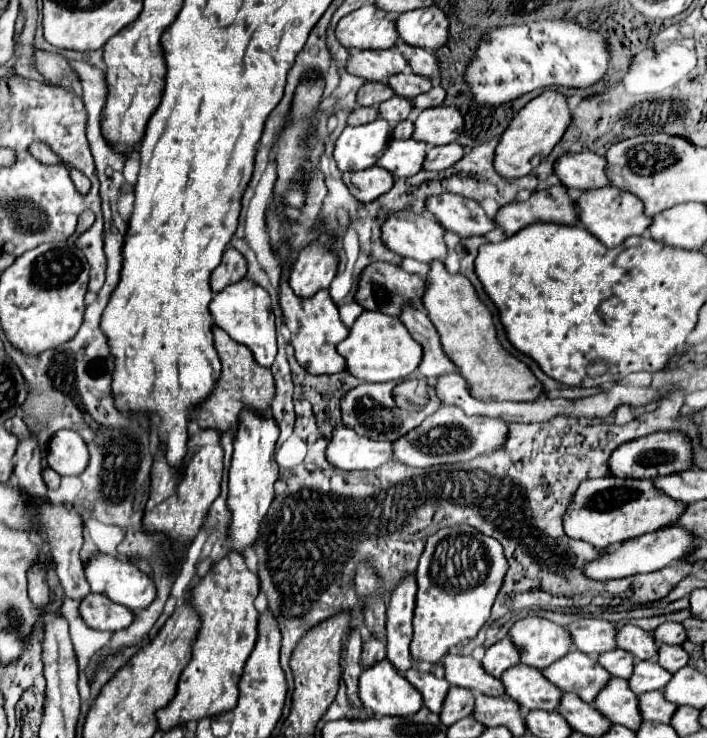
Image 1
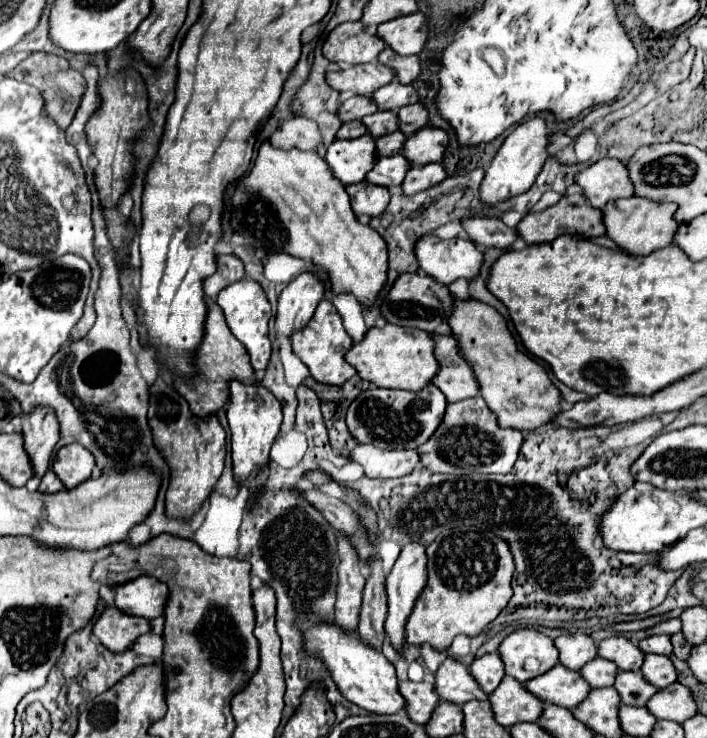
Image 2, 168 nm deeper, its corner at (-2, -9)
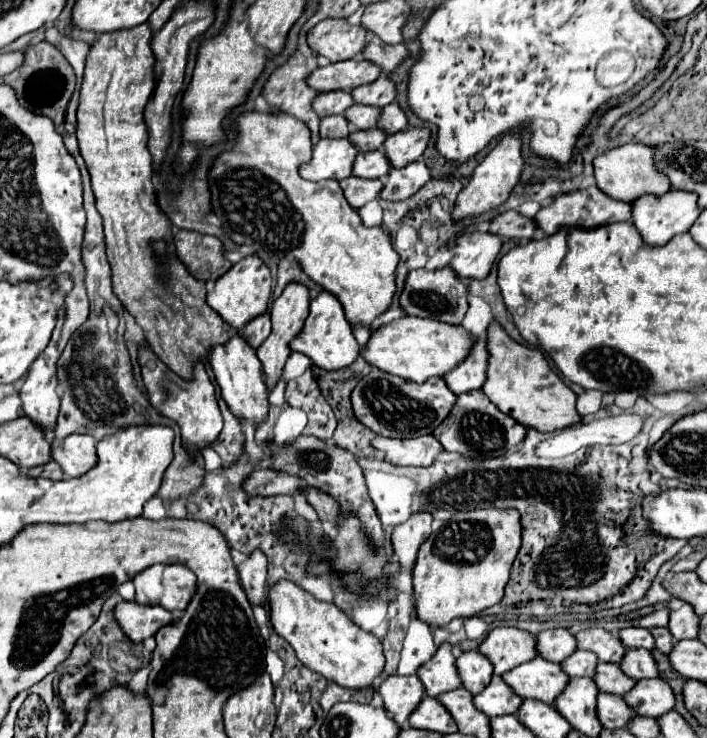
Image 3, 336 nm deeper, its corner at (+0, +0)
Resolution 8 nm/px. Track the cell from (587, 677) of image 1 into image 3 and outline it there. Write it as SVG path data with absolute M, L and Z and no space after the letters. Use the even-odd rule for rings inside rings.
M543 657L507 671L503 679L519 697L539 699L543 703L555 703L559 691L569 683L569 675L561 671L561 663L549 663Z

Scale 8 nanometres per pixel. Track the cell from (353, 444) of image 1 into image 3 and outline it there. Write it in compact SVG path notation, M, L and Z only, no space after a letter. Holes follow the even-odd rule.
M423 435L415 439L383 439L375 437L371 447L377 451L379 459L391 465L431 465L435 455L443 451L441 443L433 435Z

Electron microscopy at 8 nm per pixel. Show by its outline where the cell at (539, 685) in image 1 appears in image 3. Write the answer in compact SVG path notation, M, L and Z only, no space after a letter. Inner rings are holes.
M493 675L491 683L479 695L475 695L473 703L487 717L499 717L517 713L517 707L521 707L523 699L501 679L501 675Z

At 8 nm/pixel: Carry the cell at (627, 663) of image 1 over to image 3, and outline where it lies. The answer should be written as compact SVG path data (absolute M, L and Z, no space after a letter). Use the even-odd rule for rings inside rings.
M577 649L571 657L561 663L561 667L569 677L593 677L597 673L597 663L597 655L593 655L591 651Z

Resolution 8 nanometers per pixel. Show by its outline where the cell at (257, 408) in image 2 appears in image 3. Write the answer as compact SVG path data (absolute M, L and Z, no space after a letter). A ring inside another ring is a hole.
M233 335L229 343L213 347L209 361L215 373L217 385L221 387L221 397L227 403L229 411L239 421L249 421L251 425L259 427L267 419L267 413L269 413L269 389L263 379L263 369L255 355L255 349L251 349L239 335Z

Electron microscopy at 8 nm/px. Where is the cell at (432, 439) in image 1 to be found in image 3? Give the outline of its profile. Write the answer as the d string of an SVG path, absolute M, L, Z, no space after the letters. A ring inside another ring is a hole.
M469 391L457 395L457 403L453 405L453 413L433 431L435 439L443 445L445 451L455 451L459 455L469 455L469 459L491 459L501 457L509 449L513 449L517 443L525 437L525 427L513 421L509 415L501 413L483 391Z

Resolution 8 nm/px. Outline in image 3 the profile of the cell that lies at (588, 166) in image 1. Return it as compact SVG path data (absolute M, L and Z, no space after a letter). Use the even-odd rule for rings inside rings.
M627 143L615 149L605 151L603 155L593 159L593 167L595 167L595 181L597 187L601 191L605 191L605 195L619 199L619 201L633 201L639 195L645 193L653 193L653 195L661 195L665 191L671 189L669 179L665 179L663 175L657 173L655 165L653 165L653 149L647 145L639 145L639 143Z

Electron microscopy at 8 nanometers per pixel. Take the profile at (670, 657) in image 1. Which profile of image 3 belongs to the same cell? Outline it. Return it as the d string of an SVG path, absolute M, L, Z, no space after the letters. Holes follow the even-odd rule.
M627 649L625 659L621 669L633 677L633 679L651 679L651 677L659 677L659 667L657 661L653 659L651 651L645 649Z

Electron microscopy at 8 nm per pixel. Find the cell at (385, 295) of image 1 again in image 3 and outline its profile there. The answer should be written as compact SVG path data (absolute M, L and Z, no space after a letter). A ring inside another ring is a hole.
M449 267L435 271L429 269L411 271L405 279L405 287L399 297L399 303L407 315L429 317L449 325L459 325L467 313L467 287L459 281L459 277Z

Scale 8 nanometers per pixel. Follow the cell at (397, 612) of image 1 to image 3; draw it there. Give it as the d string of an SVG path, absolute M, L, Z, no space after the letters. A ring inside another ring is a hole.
M417 513L411 515L403 525L395 527L391 535L391 545L399 567L413 569L417 551L431 533L431 521L433 517L429 513Z

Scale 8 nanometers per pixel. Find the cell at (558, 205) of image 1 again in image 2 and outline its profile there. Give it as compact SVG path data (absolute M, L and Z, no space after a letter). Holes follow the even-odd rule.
M571 194L571 196L563 196L555 206L543 210L543 212L529 212L519 222L517 232L527 244L543 244L543 242L555 240L561 234L575 234L581 238L597 238L597 236L605 234L605 224L603 224L603 212L593 208L583 194Z

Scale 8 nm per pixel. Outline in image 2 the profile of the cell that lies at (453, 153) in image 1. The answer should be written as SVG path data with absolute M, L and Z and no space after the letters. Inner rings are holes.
M435 162L435 164L427 164L427 166L415 166L407 172L405 180L403 180L403 196L413 196L419 194L435 184L439 184L441 180L445 180L445 168L443 164Z

